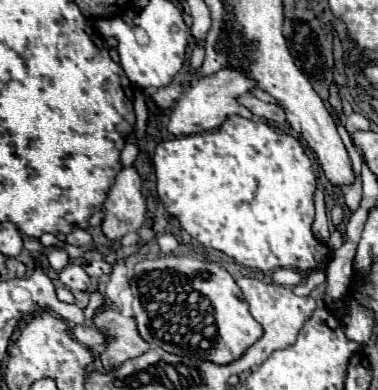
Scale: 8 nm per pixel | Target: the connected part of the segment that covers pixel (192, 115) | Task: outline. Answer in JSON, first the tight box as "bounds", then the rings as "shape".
{"bounds":[167,70,253,136],"shape":[[[219,70],[215,76],[209,78],[201,78],[199,82],[191,84],[185,94],[177,100],[175,108],[171,110],[169,116],[169,124],[167,130],[173,136],[189,136],[189,134],[199,134],[199,132],[207,132],[207,130],[215,130],[217,126],[221,126],[221,122],[229,116],[229,114],[241,114],[245,118],[251,118],[253,114],[245,106],[237,104],[237,96],[247,94],[253,88],[253,80],[249,80],[247,76],[243,76],[237,70]]]}

